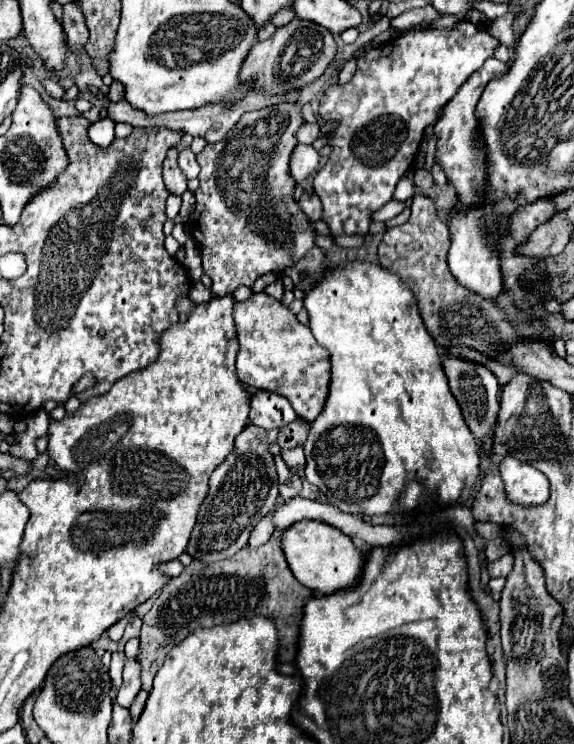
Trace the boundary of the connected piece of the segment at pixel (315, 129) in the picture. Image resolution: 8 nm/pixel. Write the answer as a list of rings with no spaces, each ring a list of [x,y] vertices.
[[[304,124],[304,128],[300,128],[298,132],[298,142],[302,144],[314,144],[320,136],[320,126],[314,126],[314,124]]]

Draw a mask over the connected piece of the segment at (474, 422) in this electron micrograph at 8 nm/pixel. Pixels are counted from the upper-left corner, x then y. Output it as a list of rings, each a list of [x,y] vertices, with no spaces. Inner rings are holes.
[[[444,354],[442,368],[444,368],[444,374],[448,378],[450,392],[458,400],[458,406],[462,410],[462,416],[464,416],[470,432],[476,436],[480,446],[484,446],[486,452],[490,454],[492,450],[484,444],[484,438],[494,434],[494,430],[496,430],[496,418],[498,418],[498,410],[500,410],[498,378],[484,364],[476,364],[472,360],[462,360],[462,358],[456,358],[450,354]]]

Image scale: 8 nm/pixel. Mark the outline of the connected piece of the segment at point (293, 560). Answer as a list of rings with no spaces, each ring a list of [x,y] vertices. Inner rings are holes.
[[[300,522],[282,536],[282,550],[286,554],[288,566],[300,584],[310,588],[314,594],[330,596],[336,592],[352,590],[360,584],[366,564],[366,552],[360,550],[344,532],[320,524],[320,522]]]

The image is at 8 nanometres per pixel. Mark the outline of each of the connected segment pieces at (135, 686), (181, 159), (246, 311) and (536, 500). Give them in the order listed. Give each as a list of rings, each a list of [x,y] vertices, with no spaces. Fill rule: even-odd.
[[[126,658],[126,666],[124,666],[124,684],[120,686],[118,694],[116,694],[116,702],[124,708],[128,708],[136,696],[136,692],[140,690],[142,682],[140,682],[140,662],[138,658]]]
[[[182,148],[180,154],[178,154],[178,164],[182,168],[182,172],[186,174],[186,178],[196,178],[198,172],[200,172],[200,166],[196,162],[196,156],[192,152],[192,148]]]
[[[264,292],[236,304],[234,322],[240,340],[236,360],[240,382],[288,398],[300,418],[314,422],[322,414],[330,392],[332,364],[330,352],[314,340],[310,326],[300,324],[288,306]]]
[[[508,454],[498,466],[506,494],[512,502],[523,506],[544,504],[548,500],[548,478],[542,476],[534,466]]]

